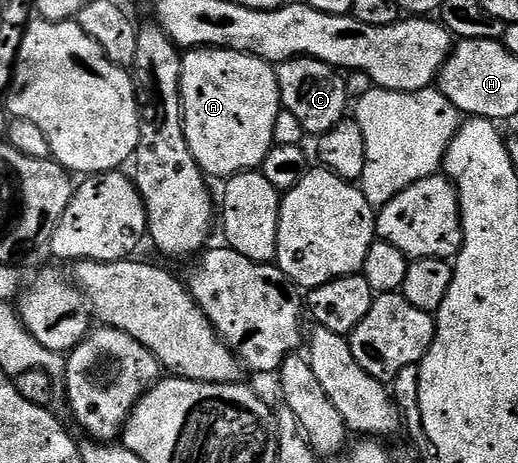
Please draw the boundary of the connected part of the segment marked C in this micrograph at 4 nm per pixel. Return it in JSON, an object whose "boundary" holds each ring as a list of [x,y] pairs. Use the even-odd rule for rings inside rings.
{"boundary":[[[299,56],[296,60],[286,60],[278,65],[277,75],[282,107],[293,114],[297,122],[301,122],[304,133],[322,134],[343,123],[349,112],[347,81],[330,64],[308,56]]]}

